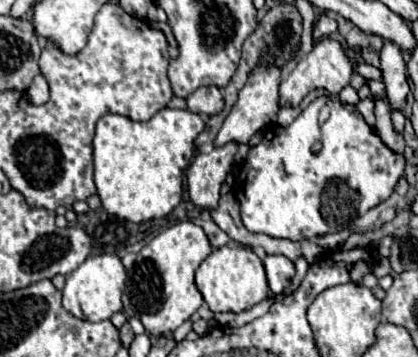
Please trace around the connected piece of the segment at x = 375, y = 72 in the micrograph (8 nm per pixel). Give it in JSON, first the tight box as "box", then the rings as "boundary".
{"box":[355,61,382,80],"boundary":[[[361,61],[356,65],[355,70],[366,80],[380,80],[382,76],[380,69]]]}

